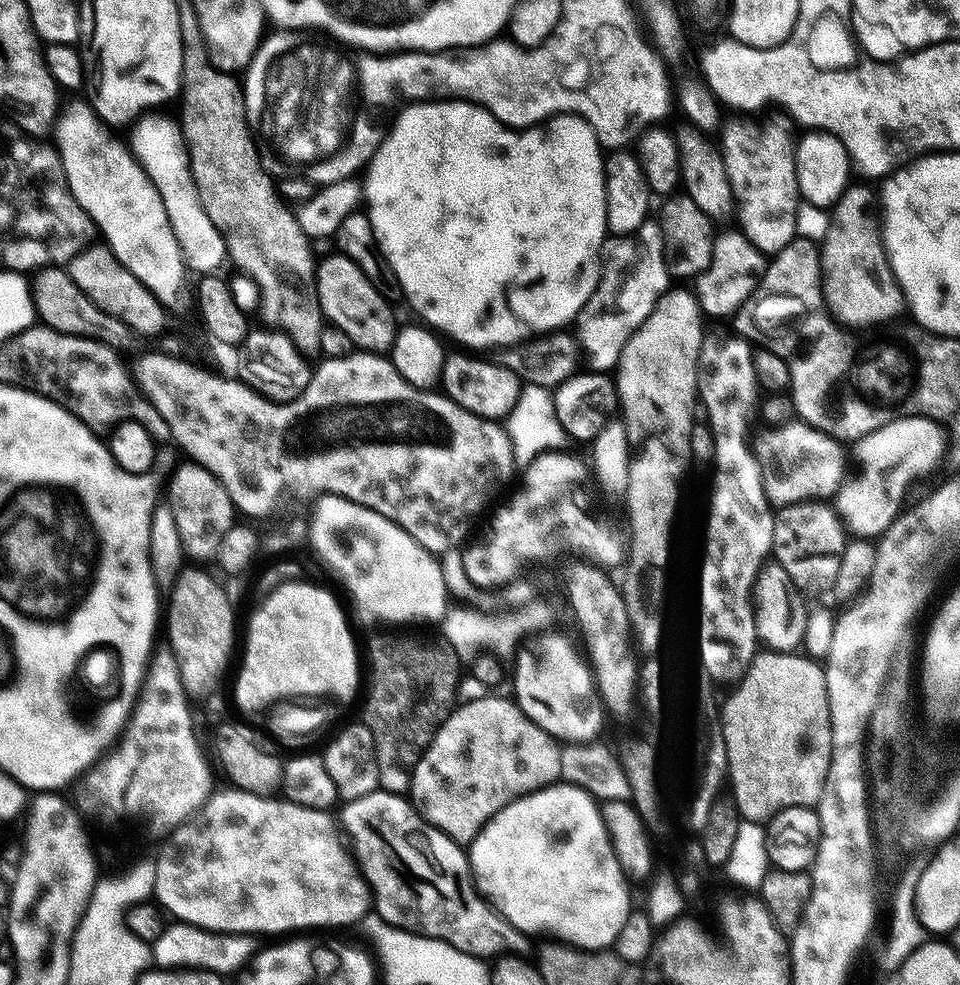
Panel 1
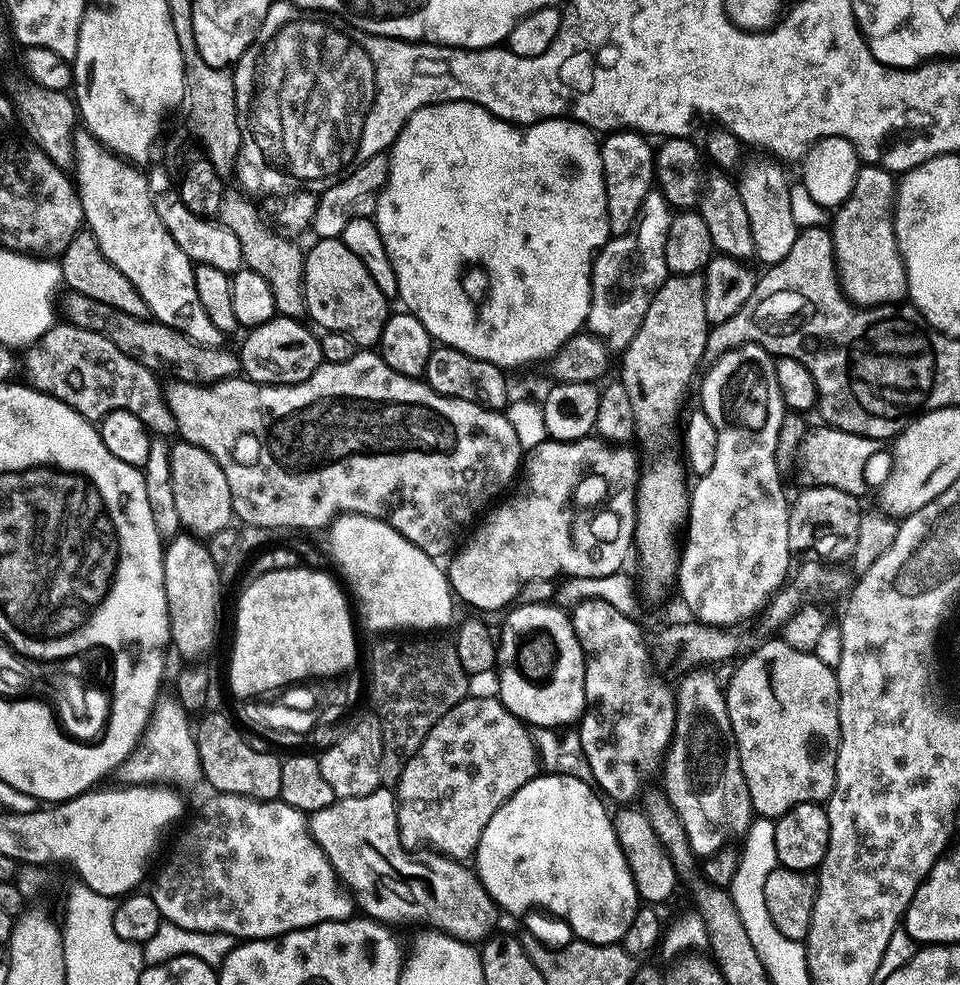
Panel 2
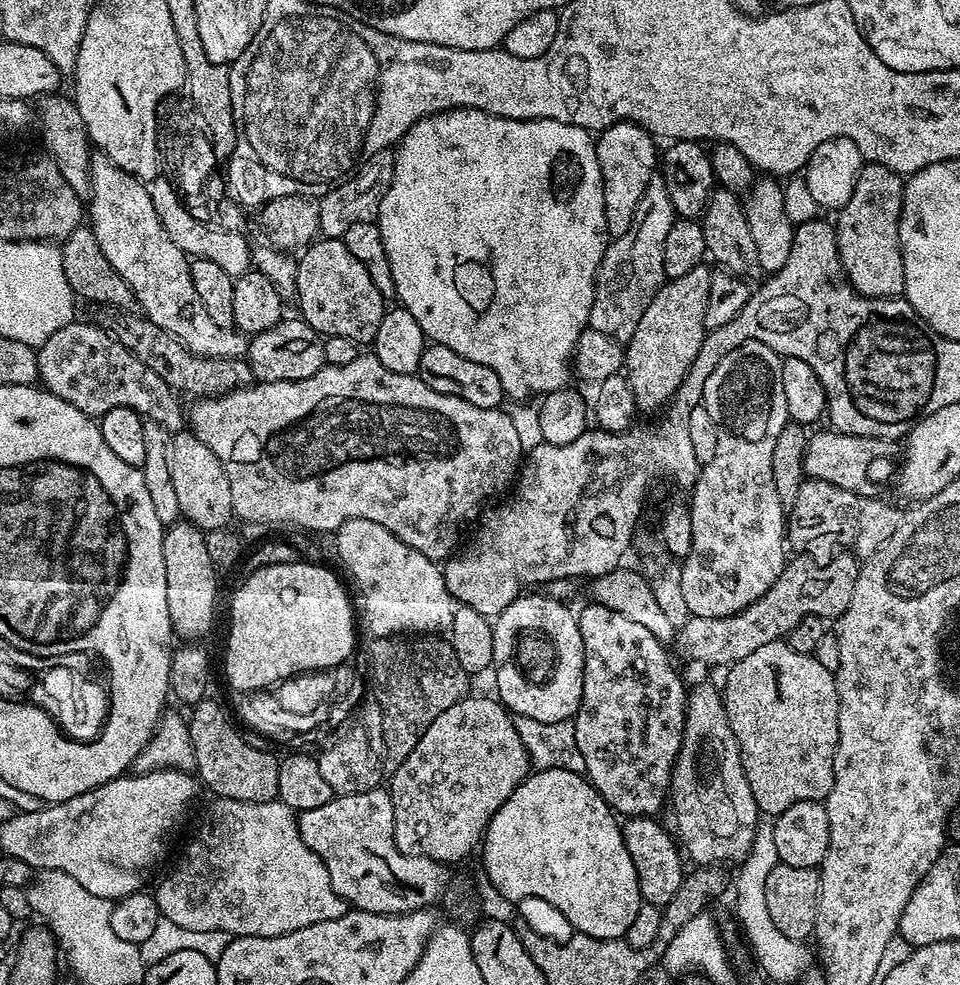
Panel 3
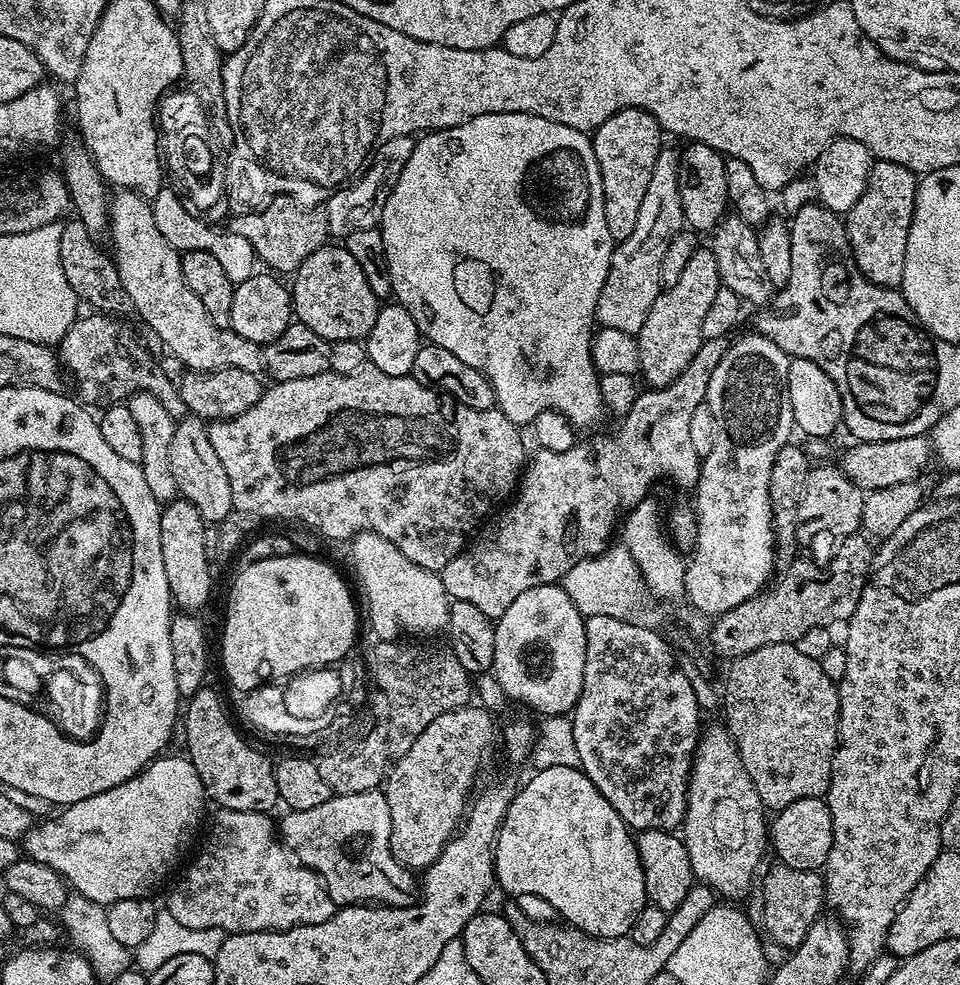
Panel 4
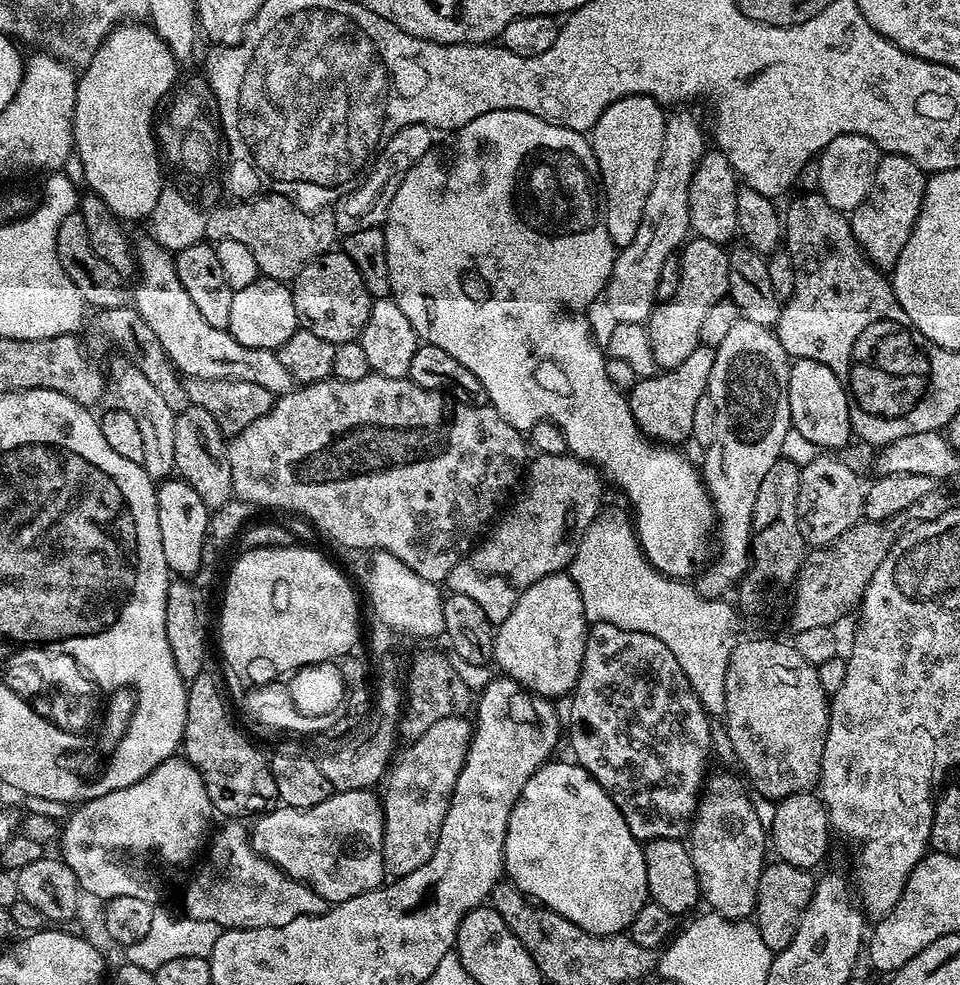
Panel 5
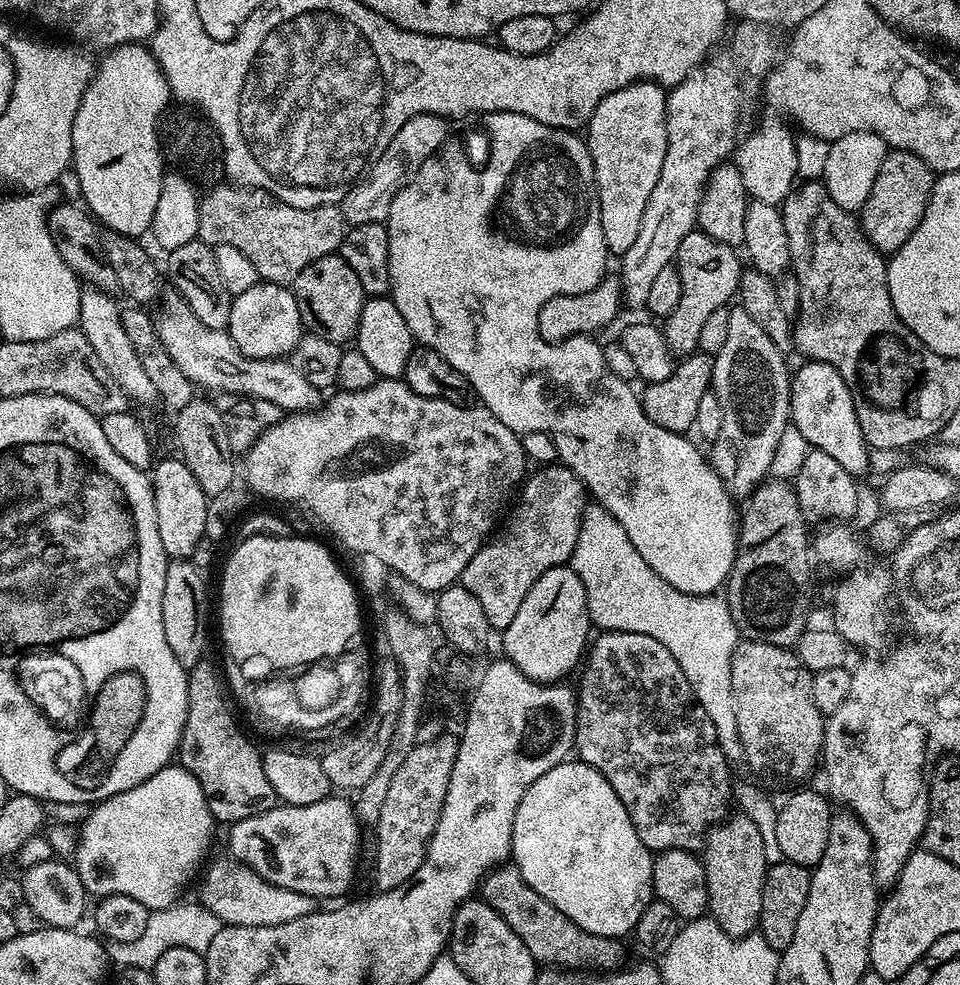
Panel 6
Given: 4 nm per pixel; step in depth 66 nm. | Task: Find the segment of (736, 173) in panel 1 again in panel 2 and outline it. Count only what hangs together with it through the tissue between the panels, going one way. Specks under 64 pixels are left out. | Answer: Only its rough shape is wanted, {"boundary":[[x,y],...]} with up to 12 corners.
{"boundary":[[752,160],[738,183],[755,259],[786,258],[798,229],[790,179]]}

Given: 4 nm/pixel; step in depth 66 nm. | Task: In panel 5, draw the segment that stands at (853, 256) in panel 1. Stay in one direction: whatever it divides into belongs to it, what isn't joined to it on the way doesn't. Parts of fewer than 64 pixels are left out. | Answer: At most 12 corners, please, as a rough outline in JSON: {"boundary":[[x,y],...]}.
{"boundary":[[881,155],[870,194],[850,214],[877,268],[896,267],[928,176]]}

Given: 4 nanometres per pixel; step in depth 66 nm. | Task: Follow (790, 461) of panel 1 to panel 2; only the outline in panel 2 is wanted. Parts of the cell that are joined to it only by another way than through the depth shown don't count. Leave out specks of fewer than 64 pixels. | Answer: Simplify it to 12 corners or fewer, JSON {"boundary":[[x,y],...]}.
{"boundary":[[831,426],[805,431],[801,485],[863,497],[881,441]]}

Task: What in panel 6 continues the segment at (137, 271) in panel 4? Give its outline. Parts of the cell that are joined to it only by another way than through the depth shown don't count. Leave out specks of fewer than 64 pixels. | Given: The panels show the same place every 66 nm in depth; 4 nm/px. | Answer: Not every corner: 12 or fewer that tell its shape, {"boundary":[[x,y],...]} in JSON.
{"boundary":[[175,290],[158,338],[197,389],[262,398],[286,414],[321,407],[291,359],[255,360],[207,328]]}

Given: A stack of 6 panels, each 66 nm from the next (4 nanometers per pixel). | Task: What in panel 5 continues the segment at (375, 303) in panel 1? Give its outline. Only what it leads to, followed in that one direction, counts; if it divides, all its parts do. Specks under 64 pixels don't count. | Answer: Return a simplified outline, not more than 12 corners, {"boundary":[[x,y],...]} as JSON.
{"boundary":[[343,250],[290,287],[303,331],[359,341],[374,297]]}

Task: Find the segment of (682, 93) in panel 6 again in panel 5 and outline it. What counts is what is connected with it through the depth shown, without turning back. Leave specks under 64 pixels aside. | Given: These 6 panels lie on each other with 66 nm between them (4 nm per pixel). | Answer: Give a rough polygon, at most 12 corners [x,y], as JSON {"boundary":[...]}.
{"boundary":[[665,119],[642,226],[602,292],[618,324],[644,324],[662,266],[689,239],[690,178],[706,128]]}

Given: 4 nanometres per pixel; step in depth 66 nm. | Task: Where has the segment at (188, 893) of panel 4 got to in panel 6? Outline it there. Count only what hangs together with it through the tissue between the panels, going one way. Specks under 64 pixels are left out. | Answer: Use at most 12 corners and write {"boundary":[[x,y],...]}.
{"boundary":[[220,860],[199,903],[224,926],[278,926],[315,899]]}

